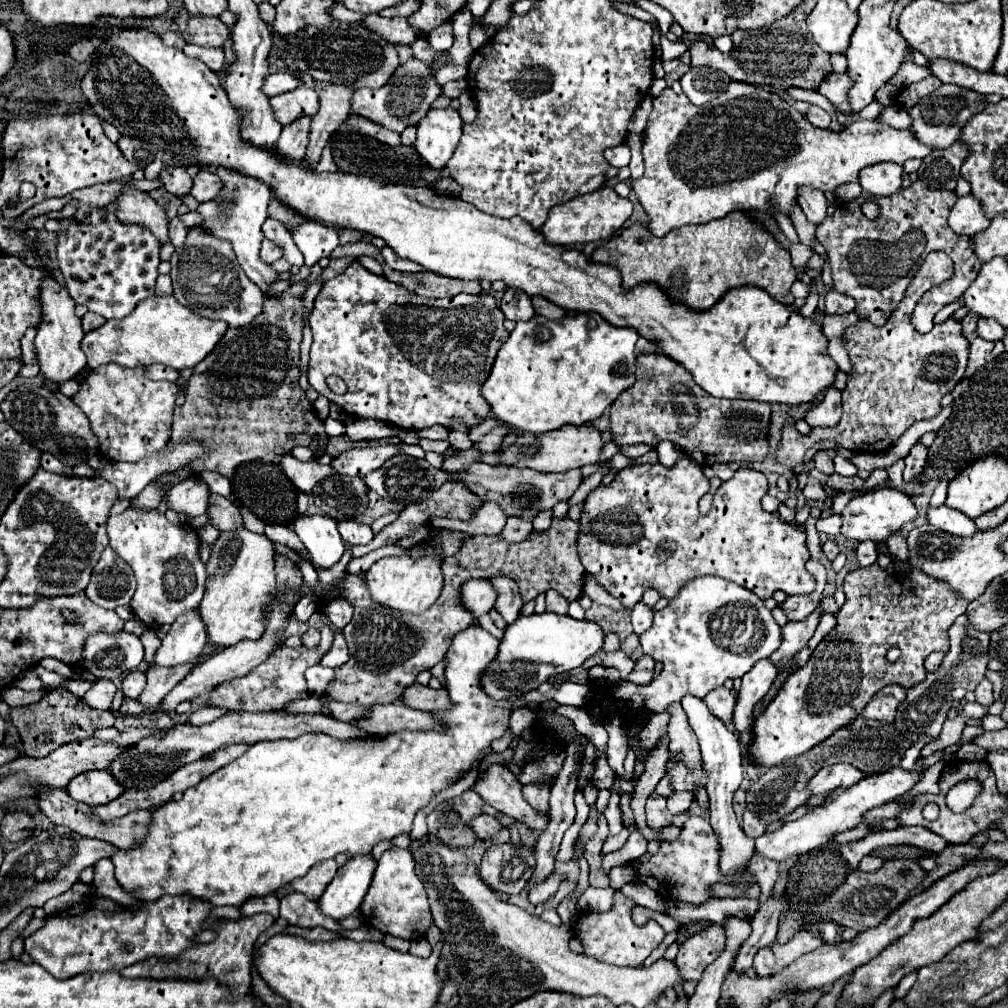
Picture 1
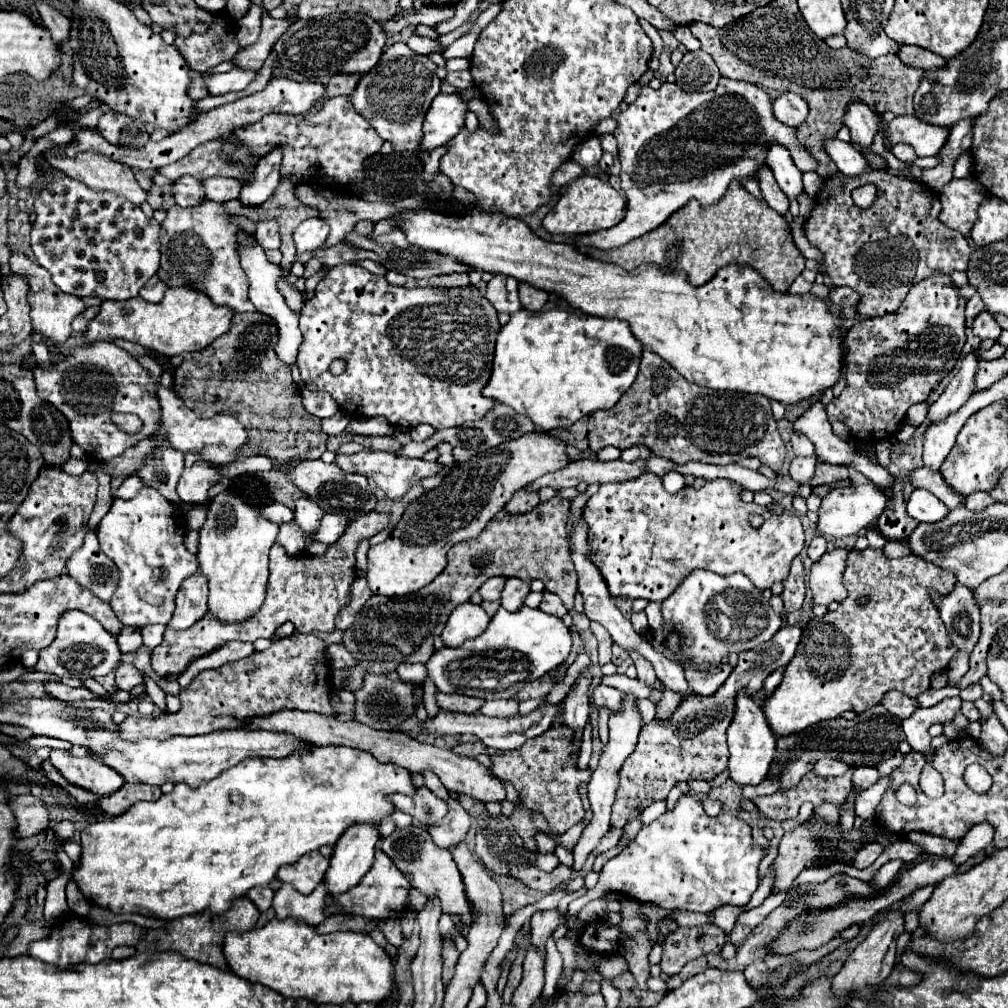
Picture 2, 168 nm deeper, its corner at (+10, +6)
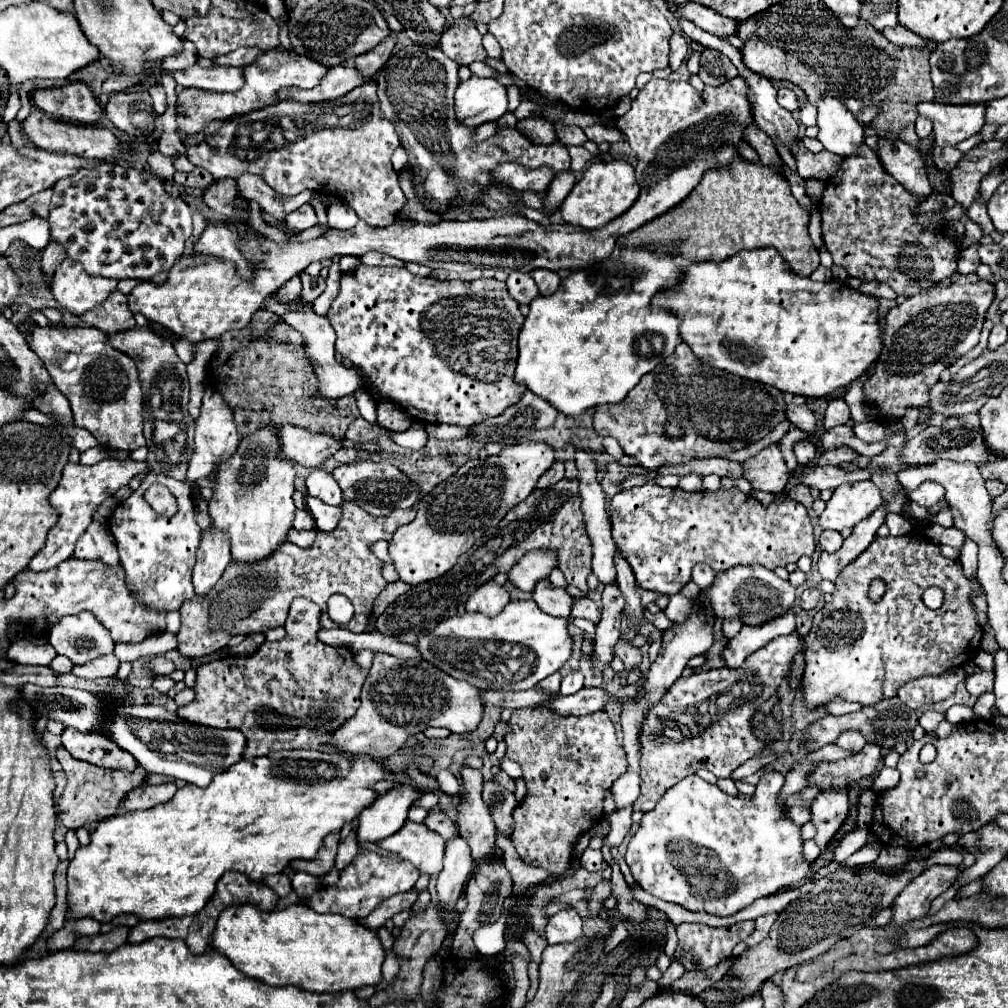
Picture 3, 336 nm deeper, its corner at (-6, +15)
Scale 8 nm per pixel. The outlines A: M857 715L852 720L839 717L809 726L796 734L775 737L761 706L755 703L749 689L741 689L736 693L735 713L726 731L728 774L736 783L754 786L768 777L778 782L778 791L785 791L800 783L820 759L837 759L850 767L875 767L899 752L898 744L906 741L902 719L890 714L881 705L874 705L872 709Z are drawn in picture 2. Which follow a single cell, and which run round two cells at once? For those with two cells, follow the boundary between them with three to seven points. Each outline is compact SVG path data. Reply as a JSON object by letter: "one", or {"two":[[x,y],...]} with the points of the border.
{"A":{"two":[[777,737],[773,757],[768,766],[767,776]]}}

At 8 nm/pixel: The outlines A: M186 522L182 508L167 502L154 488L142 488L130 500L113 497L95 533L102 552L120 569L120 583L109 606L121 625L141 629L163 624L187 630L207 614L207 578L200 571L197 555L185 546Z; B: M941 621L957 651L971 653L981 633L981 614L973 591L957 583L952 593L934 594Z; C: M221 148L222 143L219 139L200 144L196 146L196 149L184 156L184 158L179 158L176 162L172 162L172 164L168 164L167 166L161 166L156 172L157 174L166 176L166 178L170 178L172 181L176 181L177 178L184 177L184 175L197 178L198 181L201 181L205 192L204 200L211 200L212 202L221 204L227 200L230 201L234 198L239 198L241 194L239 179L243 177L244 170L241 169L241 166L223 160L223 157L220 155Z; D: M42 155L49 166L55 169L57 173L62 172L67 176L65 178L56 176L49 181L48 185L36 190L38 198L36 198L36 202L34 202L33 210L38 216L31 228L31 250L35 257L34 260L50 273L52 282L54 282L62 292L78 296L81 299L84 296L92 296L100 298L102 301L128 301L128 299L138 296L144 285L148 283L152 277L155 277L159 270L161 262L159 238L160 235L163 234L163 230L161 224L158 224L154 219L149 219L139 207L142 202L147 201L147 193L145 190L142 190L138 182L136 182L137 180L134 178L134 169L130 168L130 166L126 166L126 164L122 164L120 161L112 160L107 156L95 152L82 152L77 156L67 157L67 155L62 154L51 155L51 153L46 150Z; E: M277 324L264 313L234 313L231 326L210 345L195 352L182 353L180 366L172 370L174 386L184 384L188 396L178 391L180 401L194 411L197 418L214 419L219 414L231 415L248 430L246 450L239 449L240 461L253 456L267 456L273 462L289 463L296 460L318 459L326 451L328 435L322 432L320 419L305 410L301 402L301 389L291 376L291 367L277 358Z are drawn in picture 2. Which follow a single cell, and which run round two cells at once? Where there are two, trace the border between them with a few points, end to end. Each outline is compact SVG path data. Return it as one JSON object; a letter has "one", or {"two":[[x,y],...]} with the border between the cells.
{"A":{"two":[[199,571],[187,577],[177,590],[174,599],[174,609],[167,624]]},"B":"one","C":{"two":[[238,180],[216,175],[206,177],[201,181]]},"D":{"two":[[66,176],[82,181],[93,190],[122,195],[138,207]]},"E":"one"}

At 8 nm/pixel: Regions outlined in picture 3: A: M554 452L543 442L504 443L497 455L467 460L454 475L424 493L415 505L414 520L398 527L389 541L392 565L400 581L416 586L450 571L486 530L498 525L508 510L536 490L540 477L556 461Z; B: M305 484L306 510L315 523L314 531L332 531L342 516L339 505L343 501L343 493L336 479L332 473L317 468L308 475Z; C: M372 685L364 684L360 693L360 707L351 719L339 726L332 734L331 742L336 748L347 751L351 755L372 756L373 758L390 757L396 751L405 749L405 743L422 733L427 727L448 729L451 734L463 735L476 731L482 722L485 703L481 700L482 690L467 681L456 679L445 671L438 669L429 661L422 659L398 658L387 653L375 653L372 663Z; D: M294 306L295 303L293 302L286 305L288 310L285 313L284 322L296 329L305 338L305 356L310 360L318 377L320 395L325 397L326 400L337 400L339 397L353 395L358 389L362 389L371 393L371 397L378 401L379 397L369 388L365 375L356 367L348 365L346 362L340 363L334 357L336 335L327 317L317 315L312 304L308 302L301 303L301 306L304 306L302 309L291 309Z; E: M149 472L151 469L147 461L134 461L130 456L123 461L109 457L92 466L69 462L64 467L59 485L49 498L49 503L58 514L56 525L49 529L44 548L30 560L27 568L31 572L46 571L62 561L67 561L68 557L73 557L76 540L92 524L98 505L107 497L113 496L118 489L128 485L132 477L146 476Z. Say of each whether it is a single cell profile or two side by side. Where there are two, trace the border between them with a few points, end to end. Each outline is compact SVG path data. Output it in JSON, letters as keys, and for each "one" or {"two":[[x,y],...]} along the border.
{"A":"one","B":{"two":[[307,494],[320,498],[328,504],[338,506]]},"C":"one","D":"one","E":"one"}

